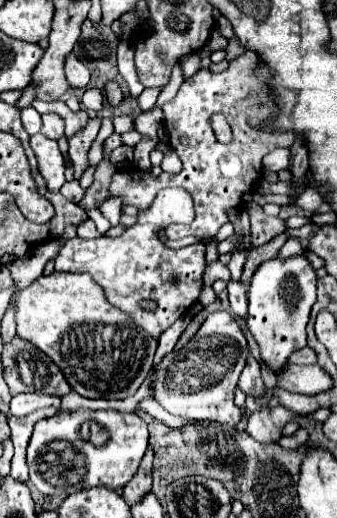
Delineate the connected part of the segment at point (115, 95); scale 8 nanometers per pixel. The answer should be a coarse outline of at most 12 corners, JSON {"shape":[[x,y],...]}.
{"shape":[[109,82],[107,102],[119,106],[125,98],[117,82]]}

